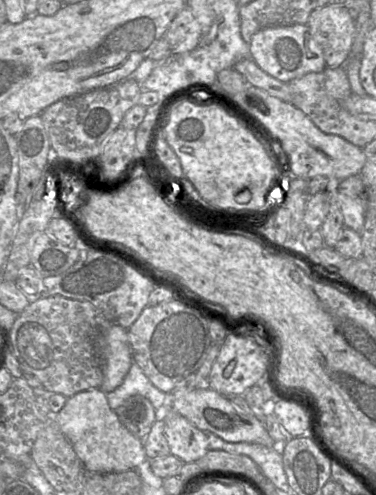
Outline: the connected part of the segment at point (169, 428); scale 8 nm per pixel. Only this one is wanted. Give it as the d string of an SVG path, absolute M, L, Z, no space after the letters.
M166 408L160 418L164 421L164 432L171 454L183 463L196 462L210 450L206 433L176 411Z

